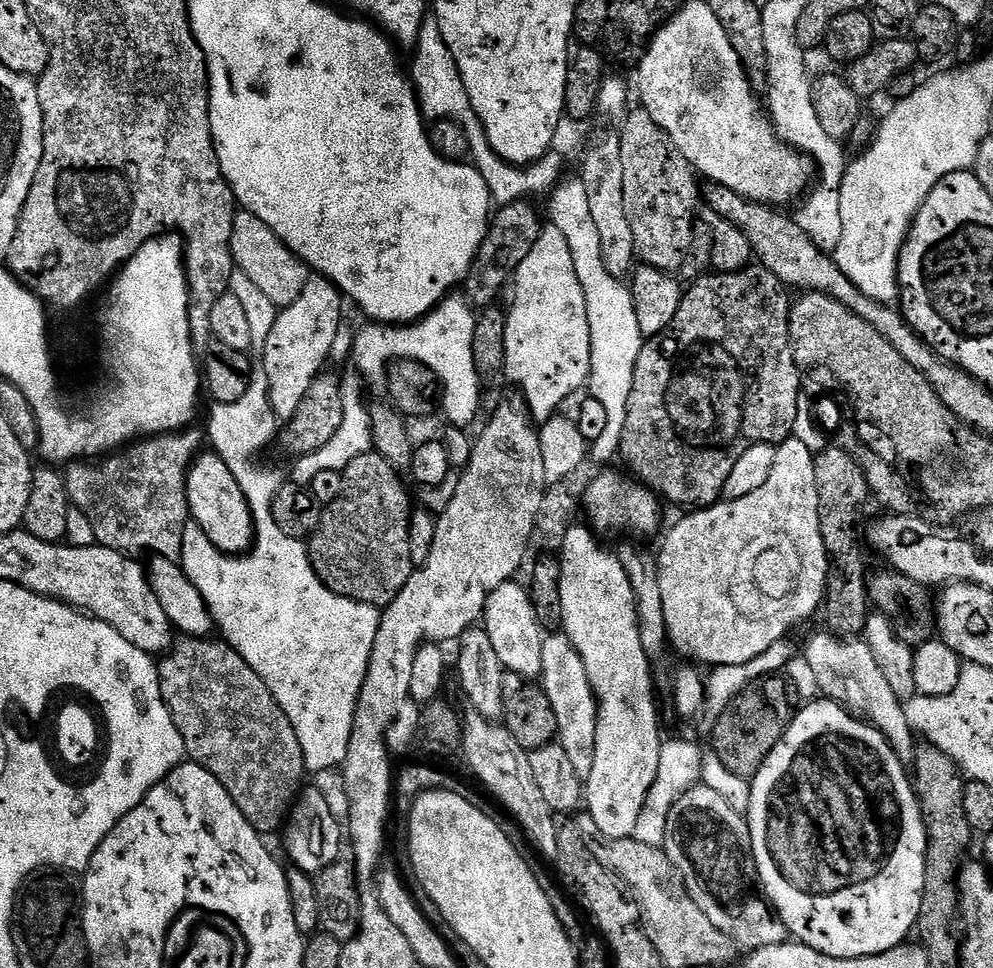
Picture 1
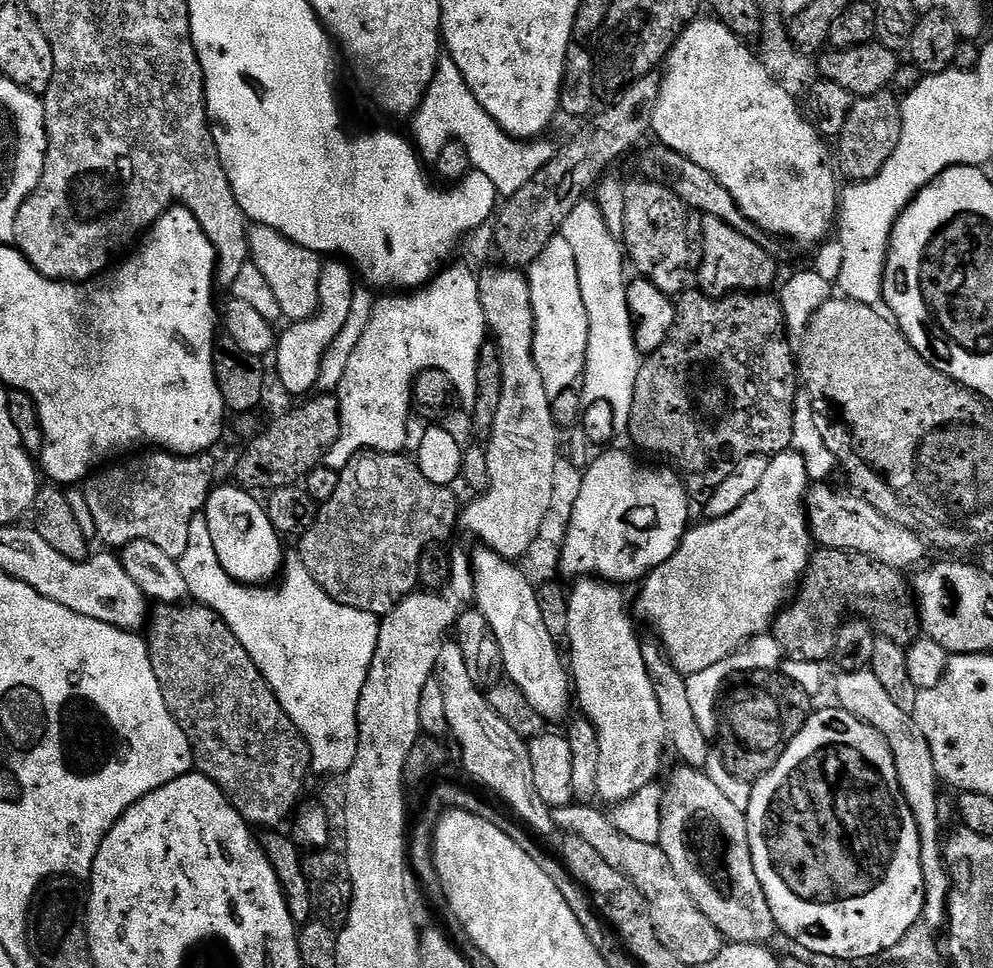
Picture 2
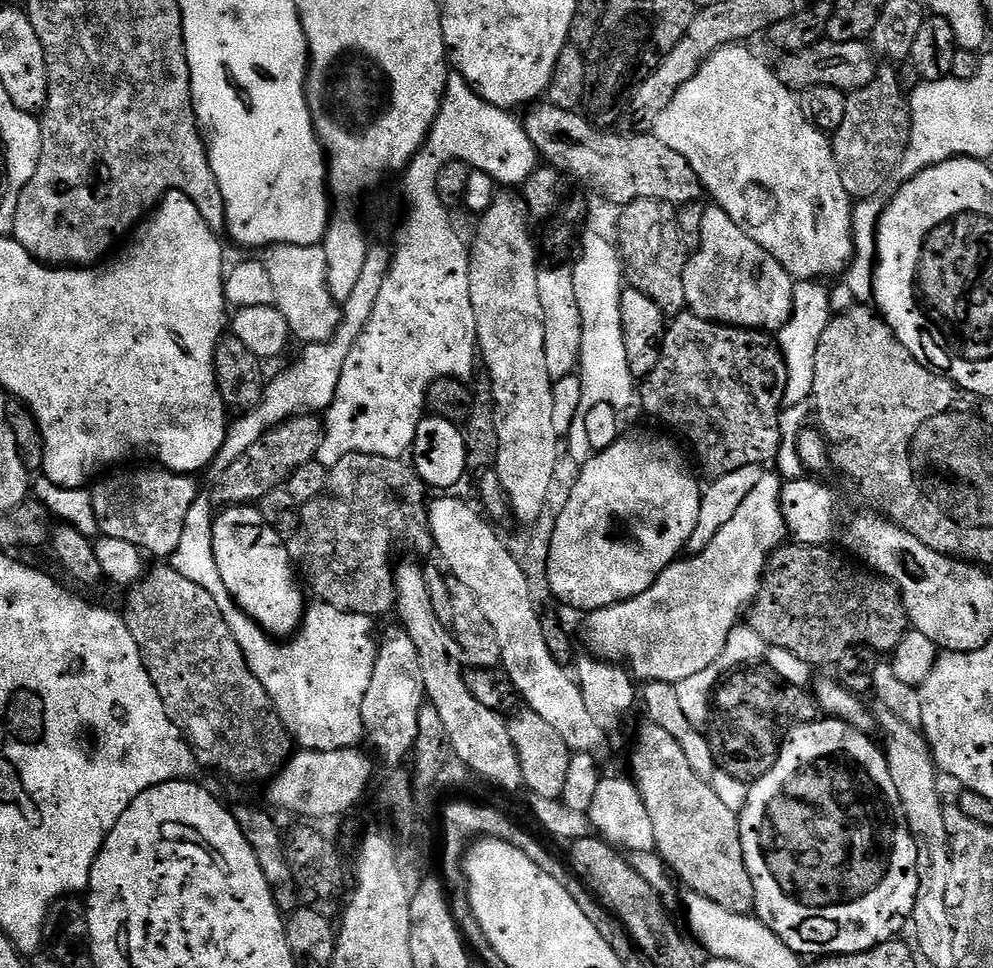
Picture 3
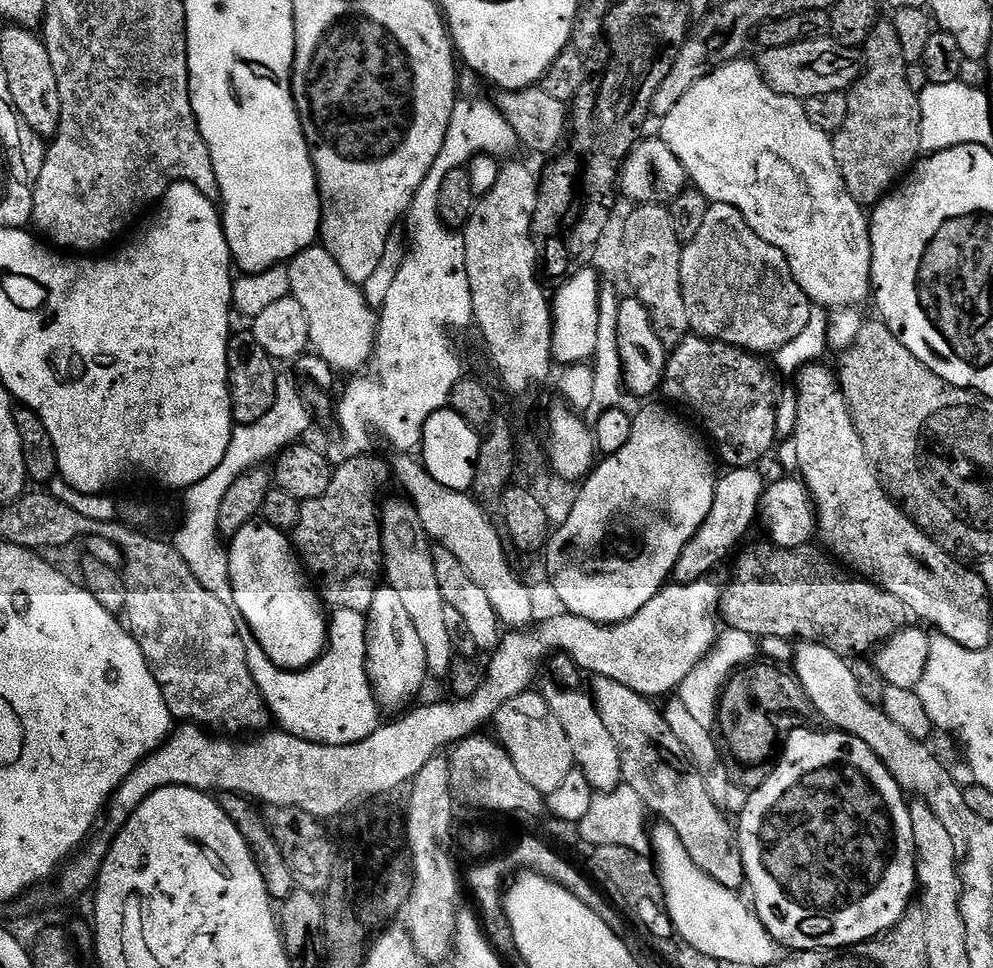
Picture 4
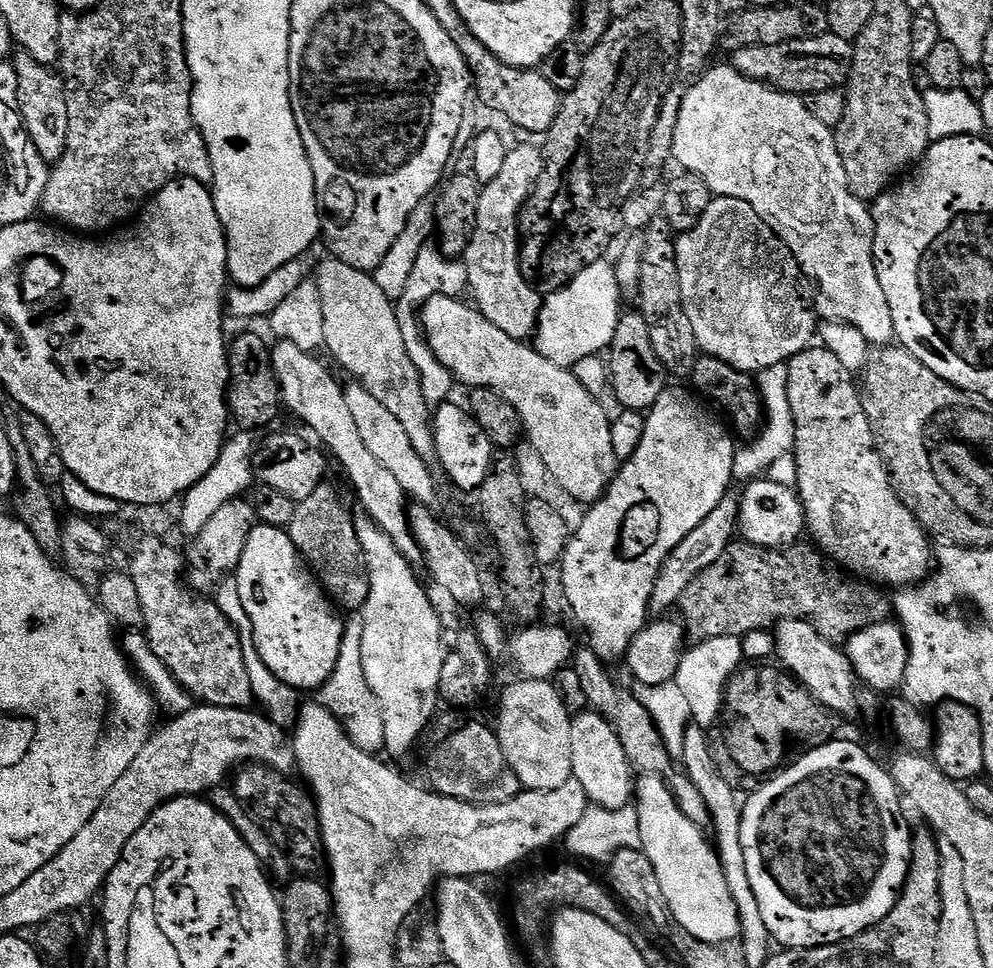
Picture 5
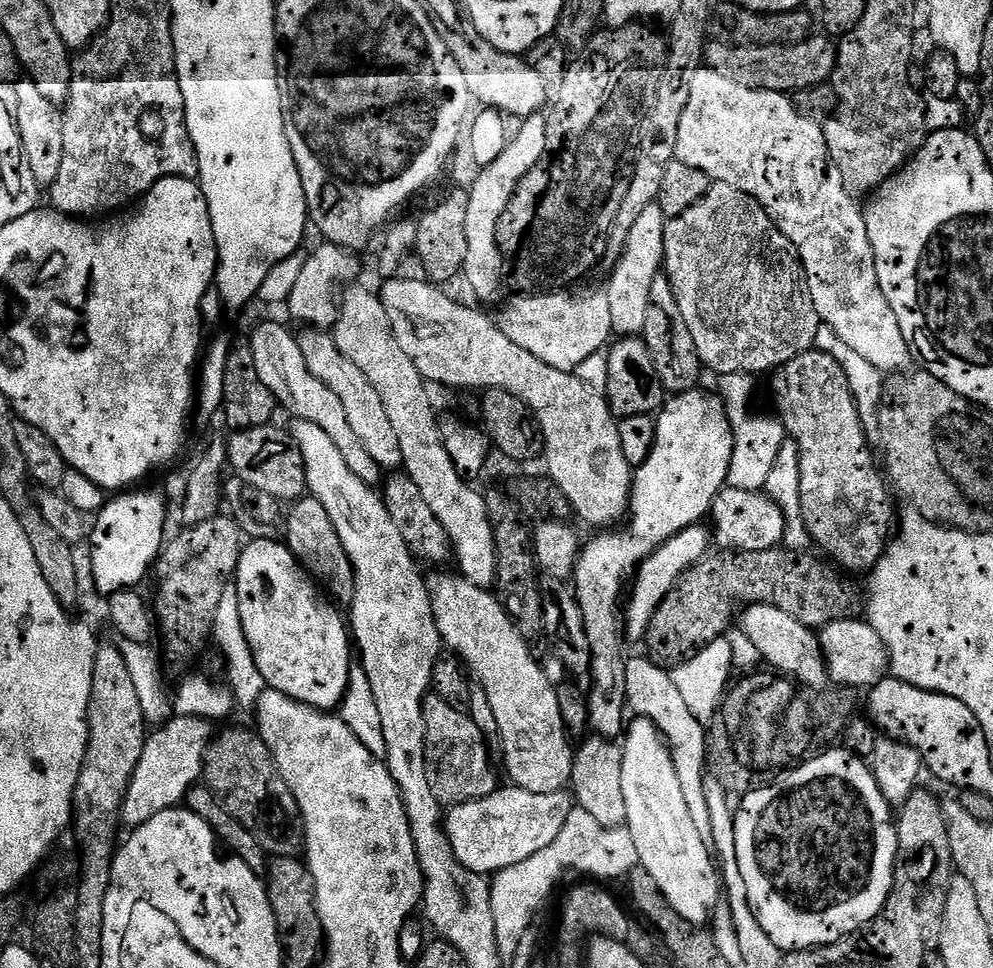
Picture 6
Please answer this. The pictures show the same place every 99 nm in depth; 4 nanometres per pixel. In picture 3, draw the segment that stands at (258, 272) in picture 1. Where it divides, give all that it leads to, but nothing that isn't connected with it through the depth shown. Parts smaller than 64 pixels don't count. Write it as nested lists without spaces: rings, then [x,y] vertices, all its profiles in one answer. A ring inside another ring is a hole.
[[[274,244],[262,256],[274,285],[275,307],[286,318],[288,331],[305,345],[326,343],[338,330],[342,308],[328,289],[328,263],[323,247]]]

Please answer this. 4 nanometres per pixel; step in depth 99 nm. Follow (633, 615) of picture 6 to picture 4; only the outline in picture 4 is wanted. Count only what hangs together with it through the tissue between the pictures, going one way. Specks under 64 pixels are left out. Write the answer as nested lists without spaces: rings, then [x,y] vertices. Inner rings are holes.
[[[755,467],[734,468],[724,473],[716,481],[714,506],[710,506],[710,514],[706,514],[706,522],[698,526],[694,538],[682,550],[676,563],[675,583],[692,584],[695,580],[707,577],[728,554],[729,556],[741,543],[740,539],[747,534],[752,523],[757,523],[760,502],[764,496],[766,480],[756,473]]]

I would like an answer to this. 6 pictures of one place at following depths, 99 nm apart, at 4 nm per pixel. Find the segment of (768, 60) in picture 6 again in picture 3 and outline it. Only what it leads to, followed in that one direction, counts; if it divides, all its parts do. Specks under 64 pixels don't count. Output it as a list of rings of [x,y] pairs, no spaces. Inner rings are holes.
[[[827,38],[806,50],[789,52],[783,57],[780,65],[775,65],[774,71],[778,79],[788,88],[803,90],[814,86],[830,86],[841,88],[846,94],[866,87],[878,73],[877,57],[873,49],[863,40],[858,42],[834,42]]]

